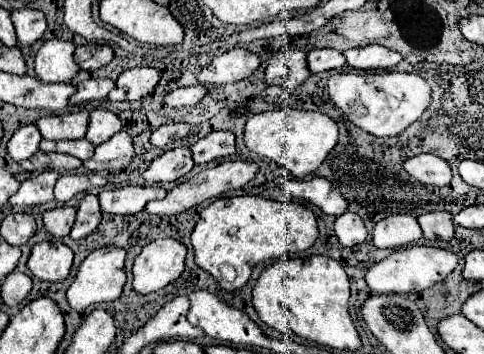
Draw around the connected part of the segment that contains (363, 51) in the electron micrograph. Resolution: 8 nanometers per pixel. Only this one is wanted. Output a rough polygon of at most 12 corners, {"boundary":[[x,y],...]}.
{"boundary":[[381,45],[343,53],[347,65],[363,71],[393,69],[401,55]]}

